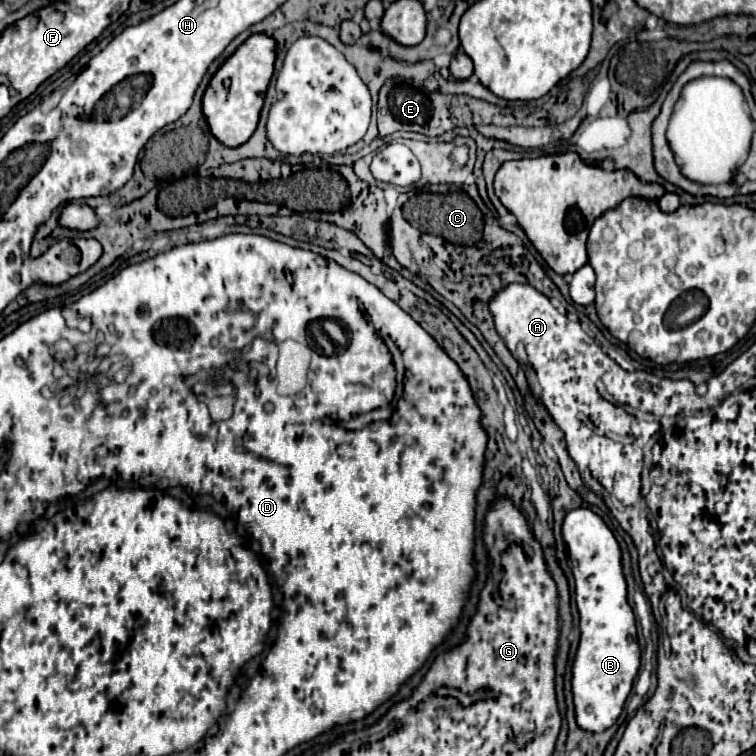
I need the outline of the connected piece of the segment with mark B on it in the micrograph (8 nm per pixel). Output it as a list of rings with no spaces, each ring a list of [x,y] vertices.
[[[573,509],[567,513],[563,521],[563,541],[569,547],[569,555],[577,559],[577,565],[571,567],[575,579],[575,601],[581,615],[581,641],[573,663],[573,701],[575,701],[575,715],[577,725],[585,731],[605,731],[609,729],[623,711],[625,699],[631,691],[633,679],[639,671],[641,663],[641,647],[637,643],[637,625],[635,615],[627,599],[627,583],[623,575],[621,563],[621,549],[611,533],[611,529],[603,523],[599,515],[589,509]]]

